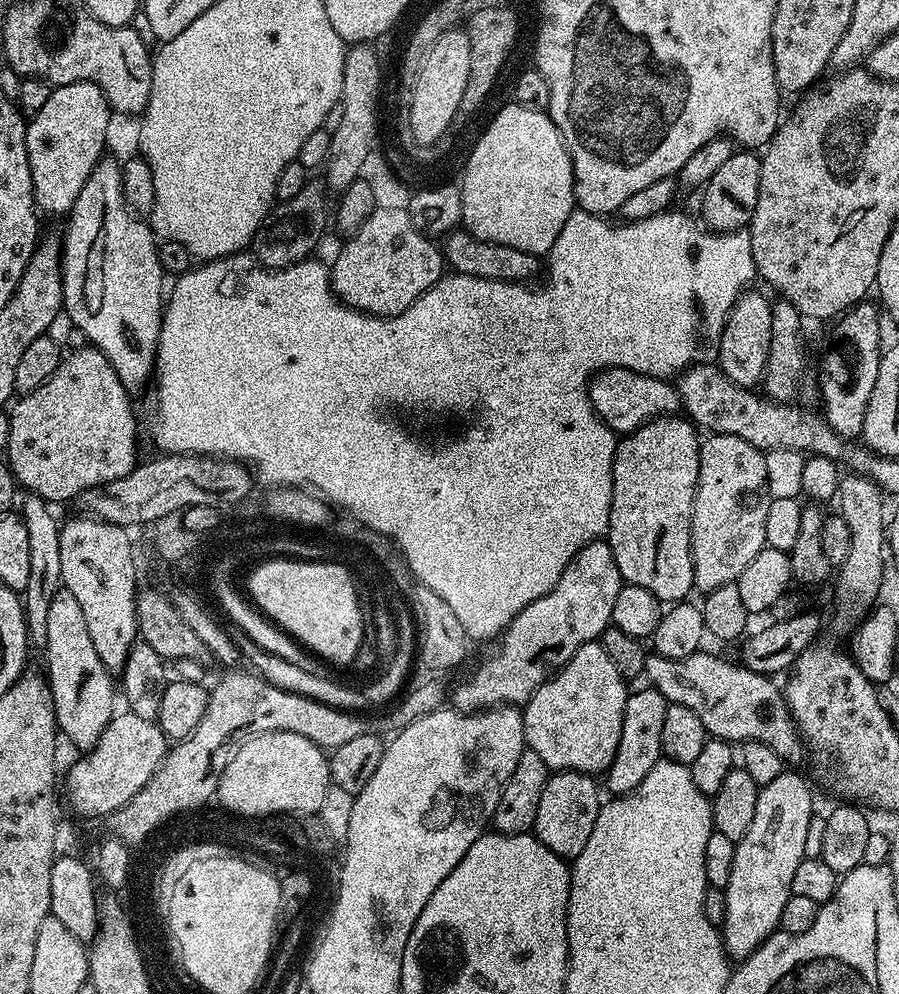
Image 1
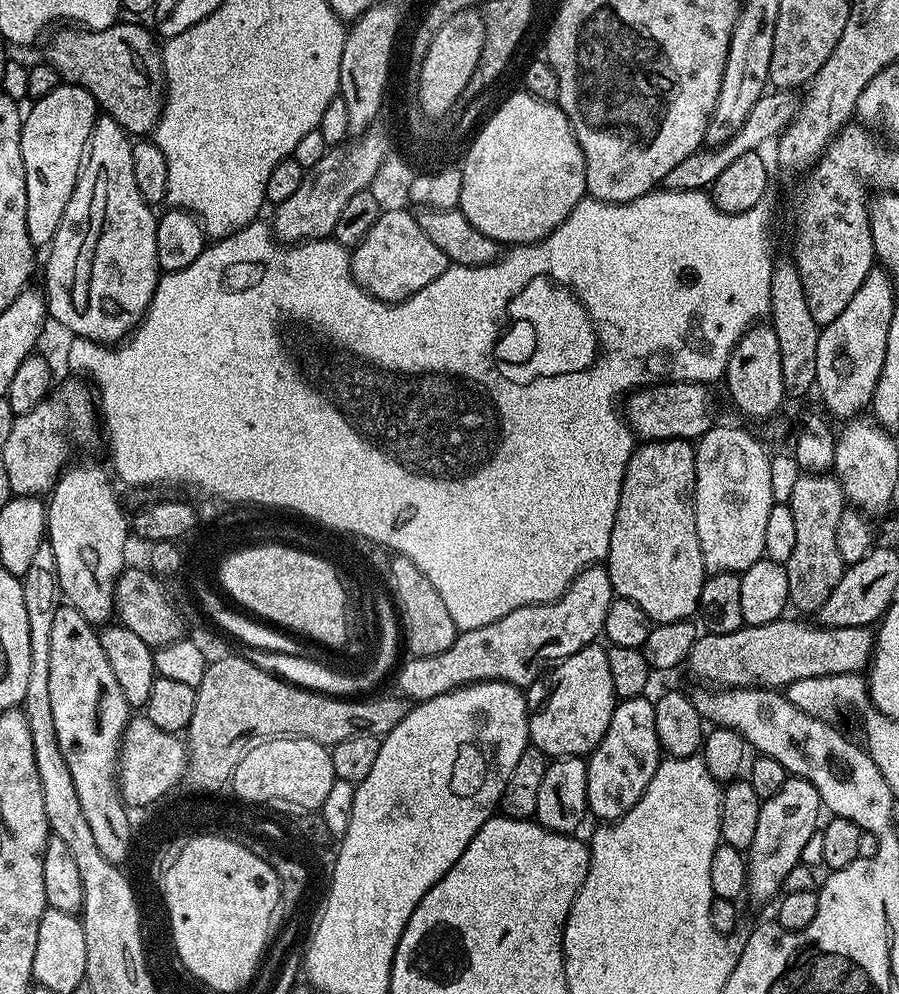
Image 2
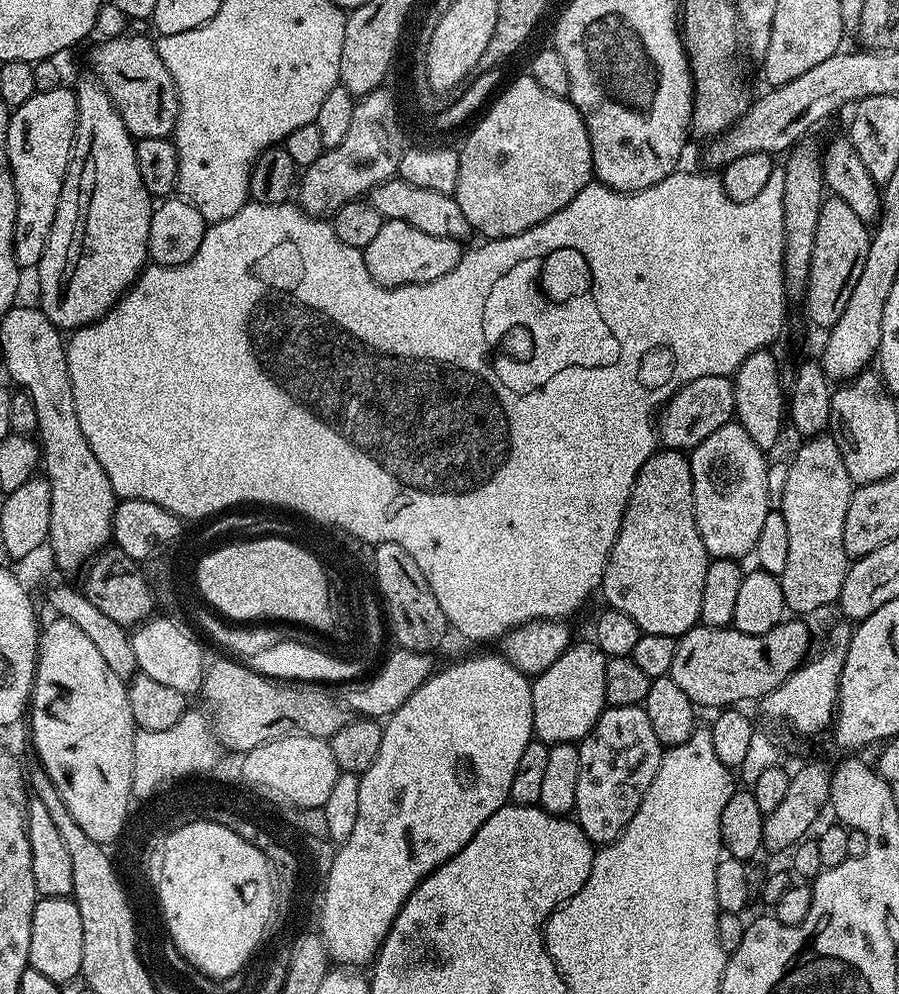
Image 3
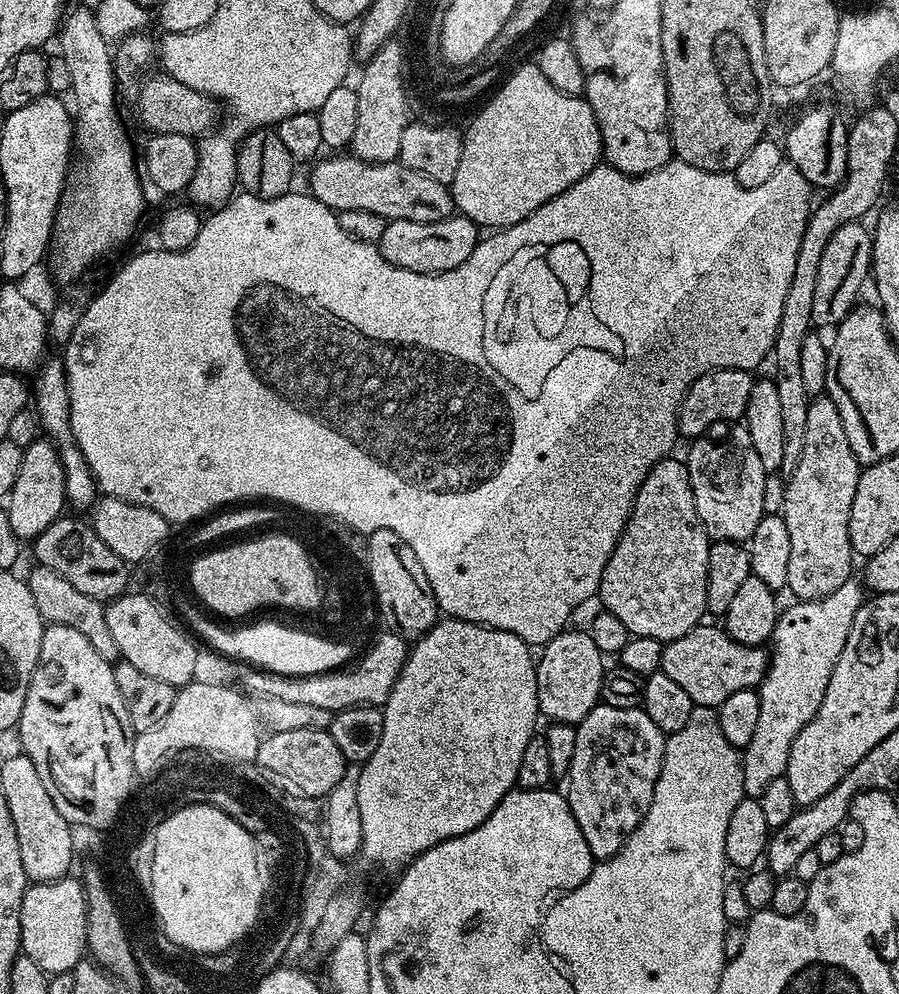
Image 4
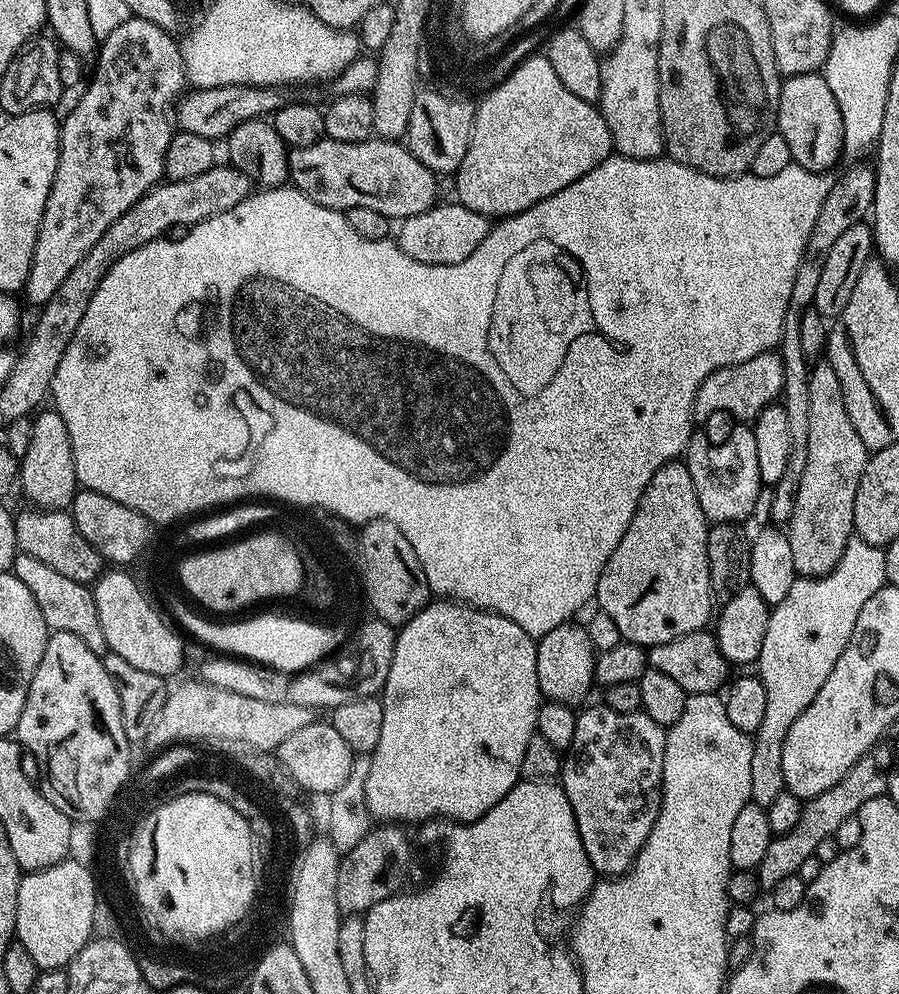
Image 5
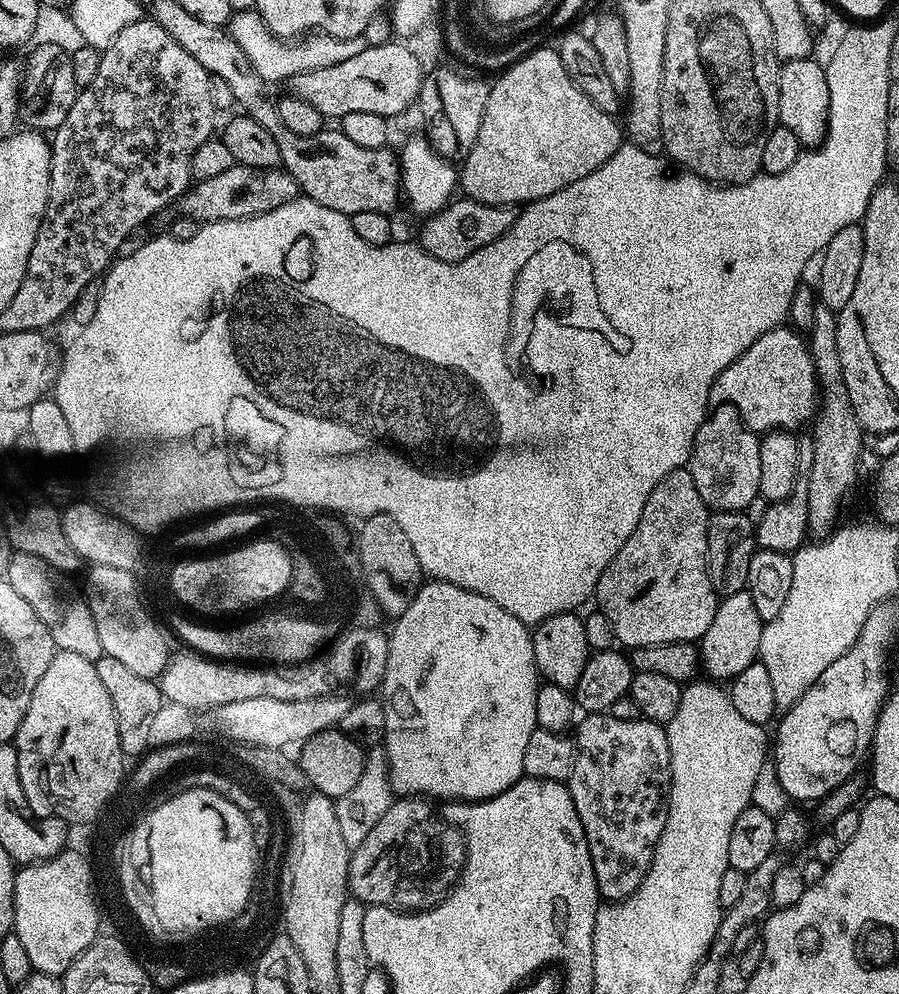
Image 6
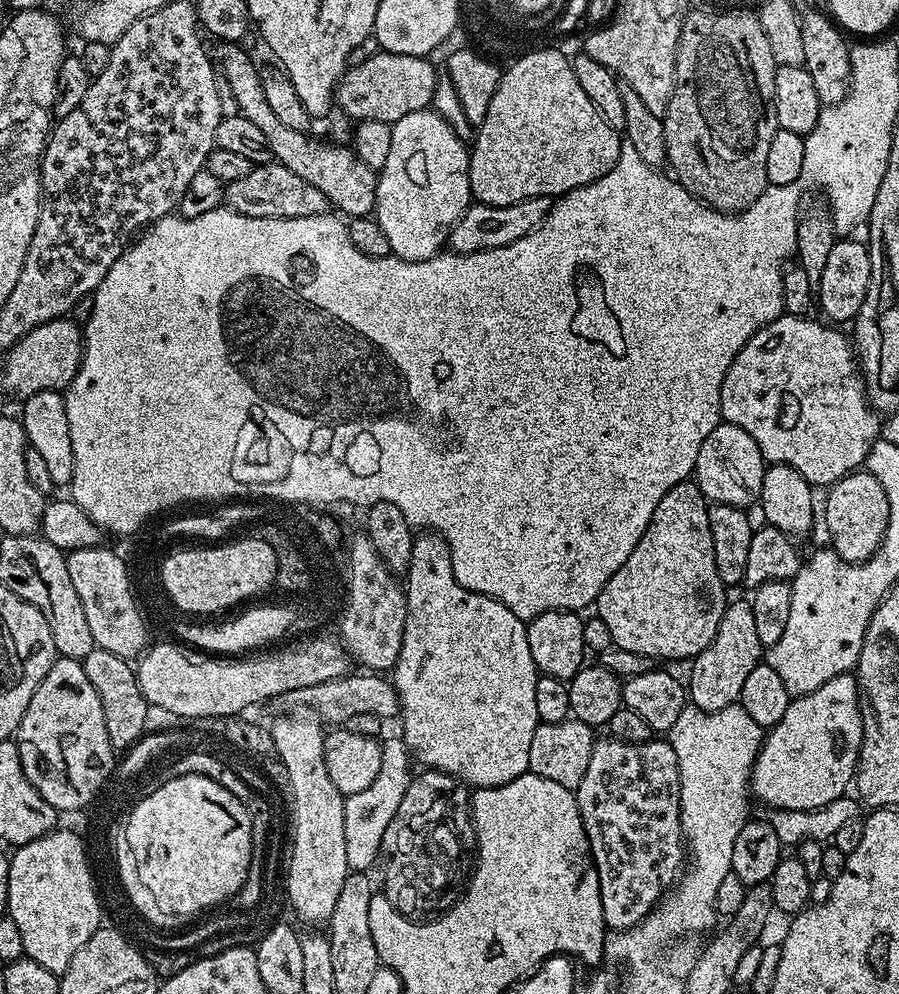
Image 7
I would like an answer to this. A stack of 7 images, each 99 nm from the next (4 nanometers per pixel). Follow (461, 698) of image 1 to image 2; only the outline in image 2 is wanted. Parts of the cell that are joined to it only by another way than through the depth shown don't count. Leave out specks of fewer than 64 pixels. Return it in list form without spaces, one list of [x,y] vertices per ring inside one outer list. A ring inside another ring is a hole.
[[[598,563],[590,568],[583,568],[557,600],[551,600],[549,604],[527,604],[506,614],[498,622],[463,629],[448,650],[442,650],[434,656],[412,656],[408,661],[405,659],[394,676],[397,688],[395,691],[409,702],[419,702],[438,698],[438,694],[446,694],[454,691],[455,688],[464,688],[468,684],[477,684],[483,680],[504,680],[518,689],[527,689],[529,684],[533,684],[544,675],[546,666],[562,661],[570,654],[582,650],[603,633],[606,610],[610,610],[613,599],[614,593],[610,586],[607,567],[603,563]]]

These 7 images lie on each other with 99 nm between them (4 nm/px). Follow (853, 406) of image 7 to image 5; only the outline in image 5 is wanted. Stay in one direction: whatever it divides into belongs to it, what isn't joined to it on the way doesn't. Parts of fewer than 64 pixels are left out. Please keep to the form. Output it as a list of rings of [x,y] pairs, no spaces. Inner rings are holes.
[[[775,351],[763,352],[741,364],[719,368],[700,384],[694,398],[693,417],[697,421],[708,420],[715,412],[729,412],[741,416],[741,421],[752,422],[769,405],[775,405],[784,391],[784,363]]]

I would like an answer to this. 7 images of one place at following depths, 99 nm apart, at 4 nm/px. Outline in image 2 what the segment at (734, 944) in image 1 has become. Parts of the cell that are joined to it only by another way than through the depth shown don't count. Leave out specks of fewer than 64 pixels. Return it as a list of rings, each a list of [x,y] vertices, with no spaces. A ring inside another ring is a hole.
[[[789,778],[778,794],[761,803],[758,827],[754,829],[754,842],[746,850],[748,896],[752,895],[756,900],[768,900],[771,896],[776,898],[781,895],[786,874],[790,874],[790,870],[794,870],[794,866],[800,863],[802,849],[821,823],[820,816],[822,805],[818,790],[814,790],[814,786],[805,780]]]

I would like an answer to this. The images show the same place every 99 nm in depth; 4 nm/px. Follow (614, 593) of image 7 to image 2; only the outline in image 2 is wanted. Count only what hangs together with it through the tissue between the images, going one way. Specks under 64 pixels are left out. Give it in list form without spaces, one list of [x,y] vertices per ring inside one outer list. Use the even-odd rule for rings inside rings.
[[[649,440],[635,449],[626,466],[626,474],[622,478],[622,494],[618,498],[618,514],[614,518],[614,530],[610,530],[610,550],[606,567],[610,574],[610,586],[619,599],[634,602],[647,614],[653,625],[687,620],[697,615],[700,607],[700,595],[706,579],[702,562],[702,546],[698,546],[696,519],[694,518],[694,493],[696,491],[696,449],[687,440]]]

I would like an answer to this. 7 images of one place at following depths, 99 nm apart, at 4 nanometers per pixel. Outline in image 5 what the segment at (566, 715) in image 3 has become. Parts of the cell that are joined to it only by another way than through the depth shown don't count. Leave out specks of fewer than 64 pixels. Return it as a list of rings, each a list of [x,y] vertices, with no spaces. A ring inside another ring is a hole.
[[[569,622],[550,630],[550,634],[539,637],[536,645],[536,665],[538,666],[538,686],[541,697],[545,701],[553,700],[556,704],[576,704],[588,696],[588,691],[594,688],[595,664],[597,653],[594,651],[587,627],[576,625],[576,622]]]

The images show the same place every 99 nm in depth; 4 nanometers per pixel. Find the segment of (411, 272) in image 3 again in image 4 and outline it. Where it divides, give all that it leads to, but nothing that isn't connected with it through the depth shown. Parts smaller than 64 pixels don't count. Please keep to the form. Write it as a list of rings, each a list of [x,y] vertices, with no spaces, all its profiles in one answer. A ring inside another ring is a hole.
[[[453,214],[442,222],[389,220],[378,247],[380,253],[394,266],[415,272],[445,272],[454,270],[454,266],[462,266],[462,262],[474,254],[474,246],[481,239],[481,229],[473,220]]]

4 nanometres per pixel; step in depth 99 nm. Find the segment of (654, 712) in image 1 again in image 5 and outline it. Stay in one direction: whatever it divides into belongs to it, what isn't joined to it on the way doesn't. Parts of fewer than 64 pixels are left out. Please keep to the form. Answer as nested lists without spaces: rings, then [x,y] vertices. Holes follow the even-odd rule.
[[[603,706],[588,708],[580,717],[574,720],[574,738],[572,744],[566,750],[566,755],[562,760],[562,767],[558,777],[559,783],[564,785],[566,798],[570,798],[570,810],[574,810],[574,818],[578,822],[578,834],[582,838],[582,846],[586,846],[586,854],[592,863],[592,869],[604,878],[619,878],[633,867],[636,862],[636,855],[642,850],[650,830],[660,813],[660,785],[662,784],[662,770],[664,769],[664,738],[665,729],[654,718],[650,718],[643,712],[619,712],[610,710]]]

